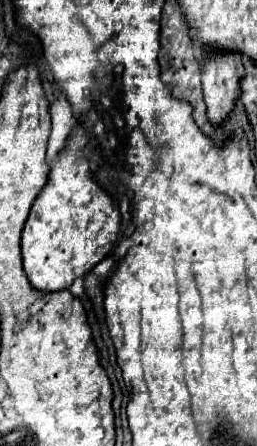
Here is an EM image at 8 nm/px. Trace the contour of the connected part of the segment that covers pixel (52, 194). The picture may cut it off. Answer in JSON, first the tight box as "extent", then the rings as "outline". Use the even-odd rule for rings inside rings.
{"extent":[22,127,122,291],"outline":[[[74,127],[64,151],[54,159],[48,183],[44,185],[42,193],[36,197],[30,217],[26,221],[26,227],[22,231],[22,259],[24,259],[24,271],[30,281],[30,285],[38,291],[62,291],[72,285],[74,279],[84,277],[86,273],[92,271],[96,263],[100,263],[110,249],[118,243],[118,233],[120,233],[120,223],[122,223],[122,213],[118,203],[100,187],[90,169],[90,161],[84,157],[84,147],[88,145],[90,137],[82,127]]]}

